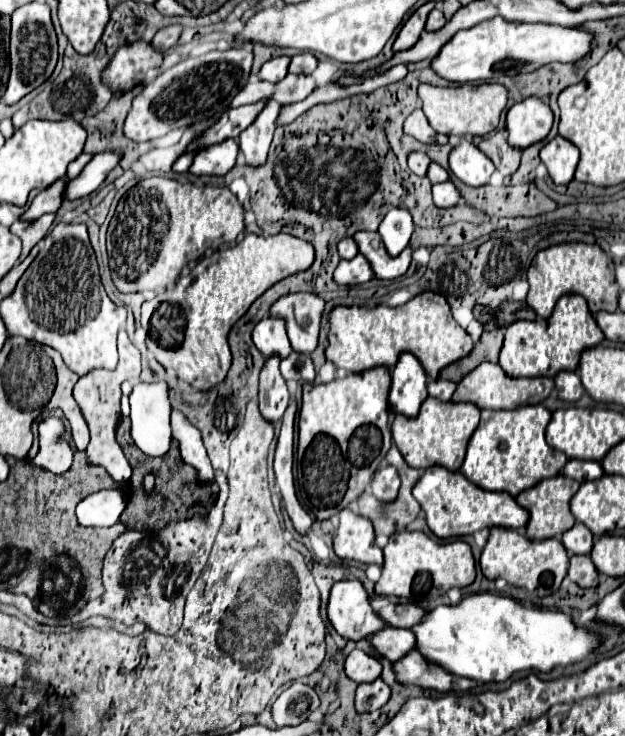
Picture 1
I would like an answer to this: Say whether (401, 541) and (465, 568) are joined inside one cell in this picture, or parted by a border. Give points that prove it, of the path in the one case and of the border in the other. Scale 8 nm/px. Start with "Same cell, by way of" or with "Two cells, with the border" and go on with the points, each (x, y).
Same cell, by way of (432, 561)

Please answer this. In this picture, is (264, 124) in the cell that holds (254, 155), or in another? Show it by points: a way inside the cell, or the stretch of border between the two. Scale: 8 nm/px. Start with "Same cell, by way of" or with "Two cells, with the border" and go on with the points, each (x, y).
Same cell, by way of (262, 143)

